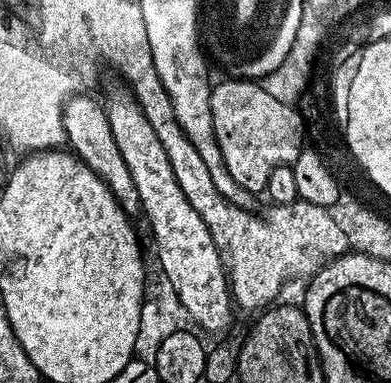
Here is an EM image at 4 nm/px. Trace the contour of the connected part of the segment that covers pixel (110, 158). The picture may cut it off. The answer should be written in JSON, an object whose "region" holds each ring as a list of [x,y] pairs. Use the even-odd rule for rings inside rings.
{"region":[[[83,94],[70,98],[64,108],[63,127],[66,143],[77,159],[82,160],[96,176],[110,189],[110,193],[118,201],[120,208],[130,217],[141,214],[138,189],[134,187],[134,177],[130,177],[130,169],[118,151],[114,141],[114,133],[110,133],[110,121],[105,106],[92,99],[93,96]]]}

